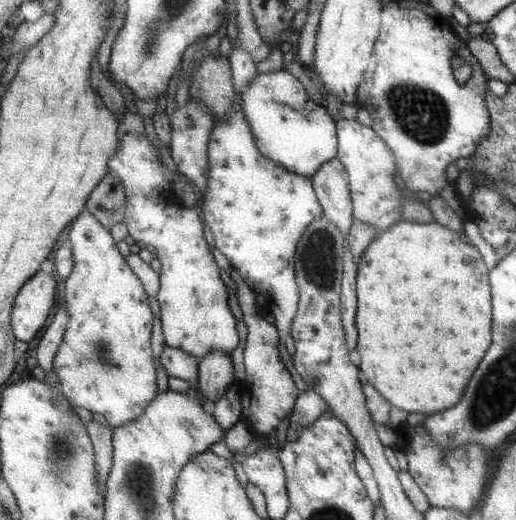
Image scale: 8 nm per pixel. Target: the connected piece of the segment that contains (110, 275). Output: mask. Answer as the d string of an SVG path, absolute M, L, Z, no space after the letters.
M83 211L73 223L71 241L75 251L75 271L65 281L63 301L71 311L69 331L55 359L55 373L61 379L63 395L75 405L91 413L101 413L111 427L121 427L129 421L137 421L159 395L159 375L155 365L155 353L151 347L155 315L149 307L149 291L139 281L137 273L129 265L129 259L119 251L117 241L93 211Z

